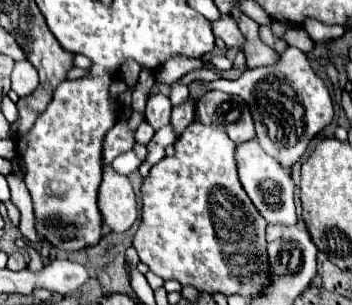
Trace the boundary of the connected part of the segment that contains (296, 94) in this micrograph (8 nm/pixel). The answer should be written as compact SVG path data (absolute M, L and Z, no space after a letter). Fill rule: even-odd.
M289 47L271 67L247 69L239 79L201 81L207 89L221 89L239 95L251 109L259 145L285 169L291 169L305 153L307 143L333 121L333 105L325 83L313 73L307 57L297 47Z

